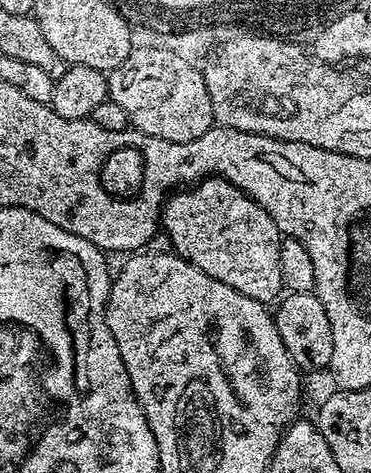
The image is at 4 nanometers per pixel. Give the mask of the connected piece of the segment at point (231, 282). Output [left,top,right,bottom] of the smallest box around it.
[160,176,283,304]

